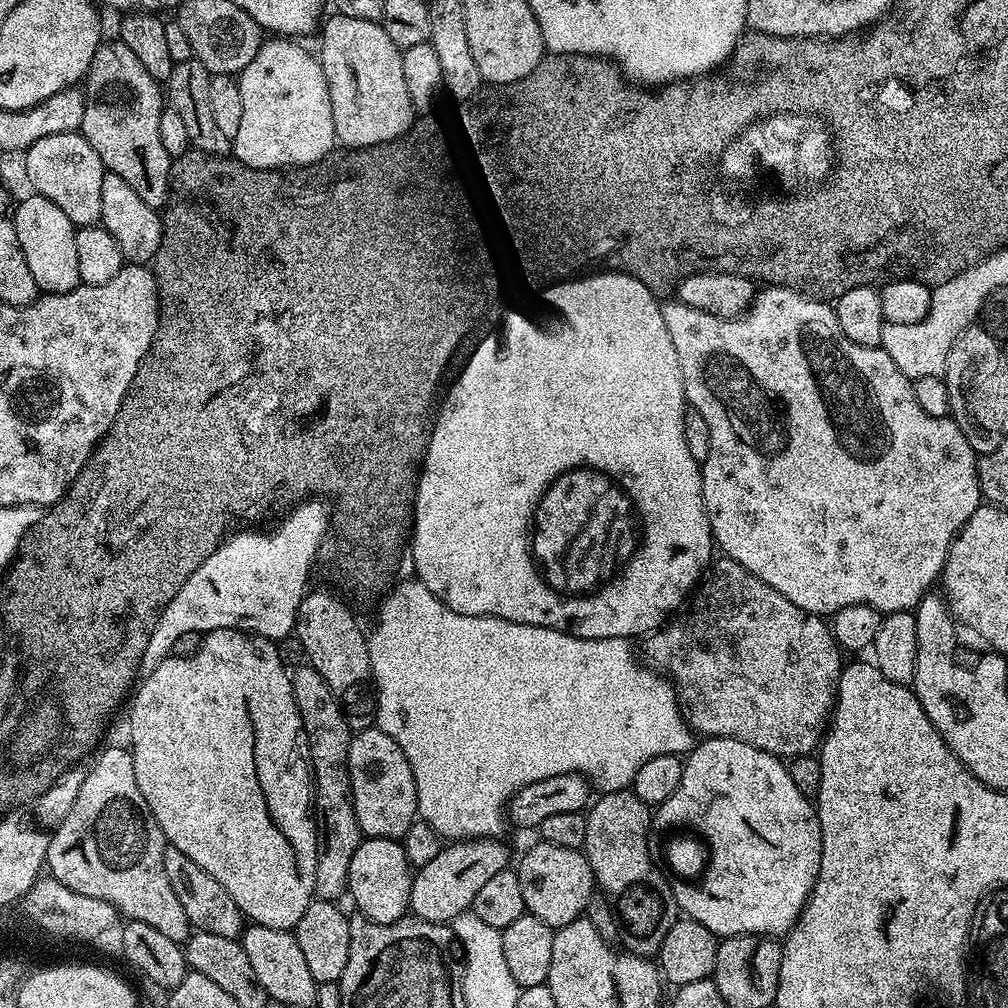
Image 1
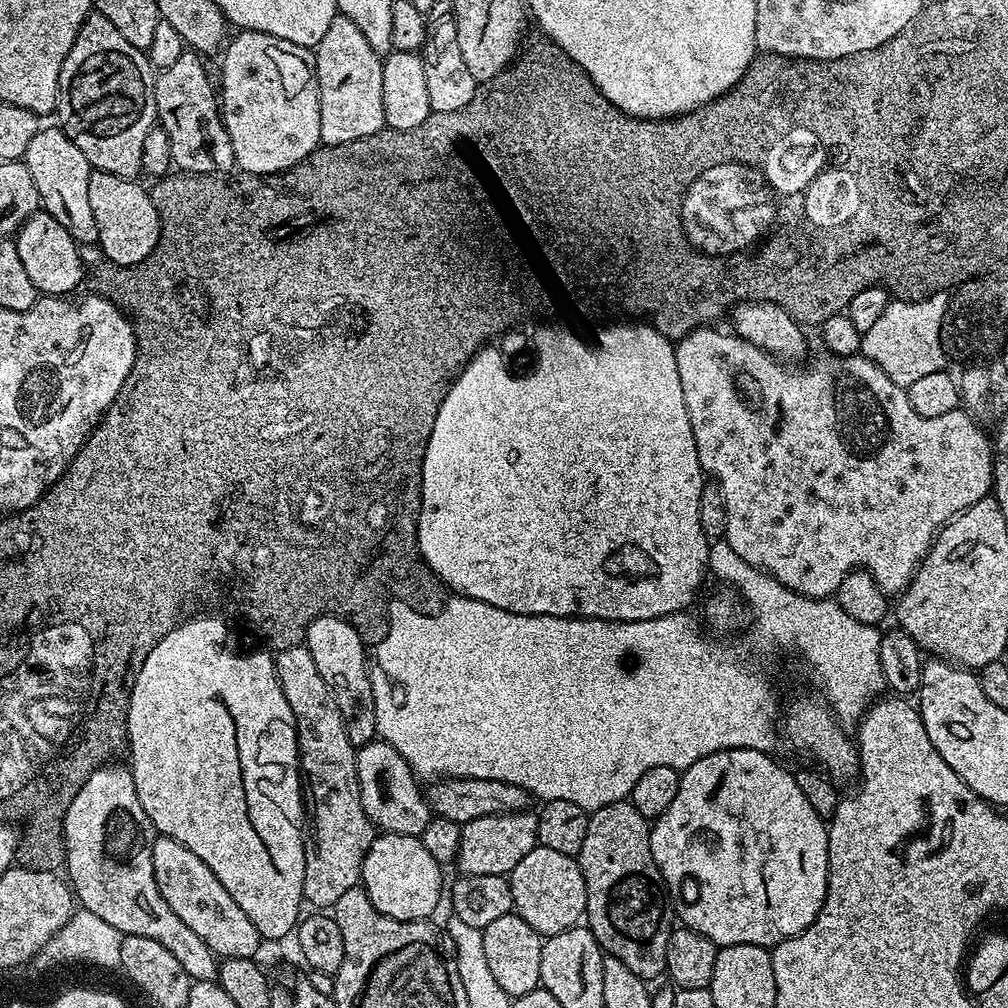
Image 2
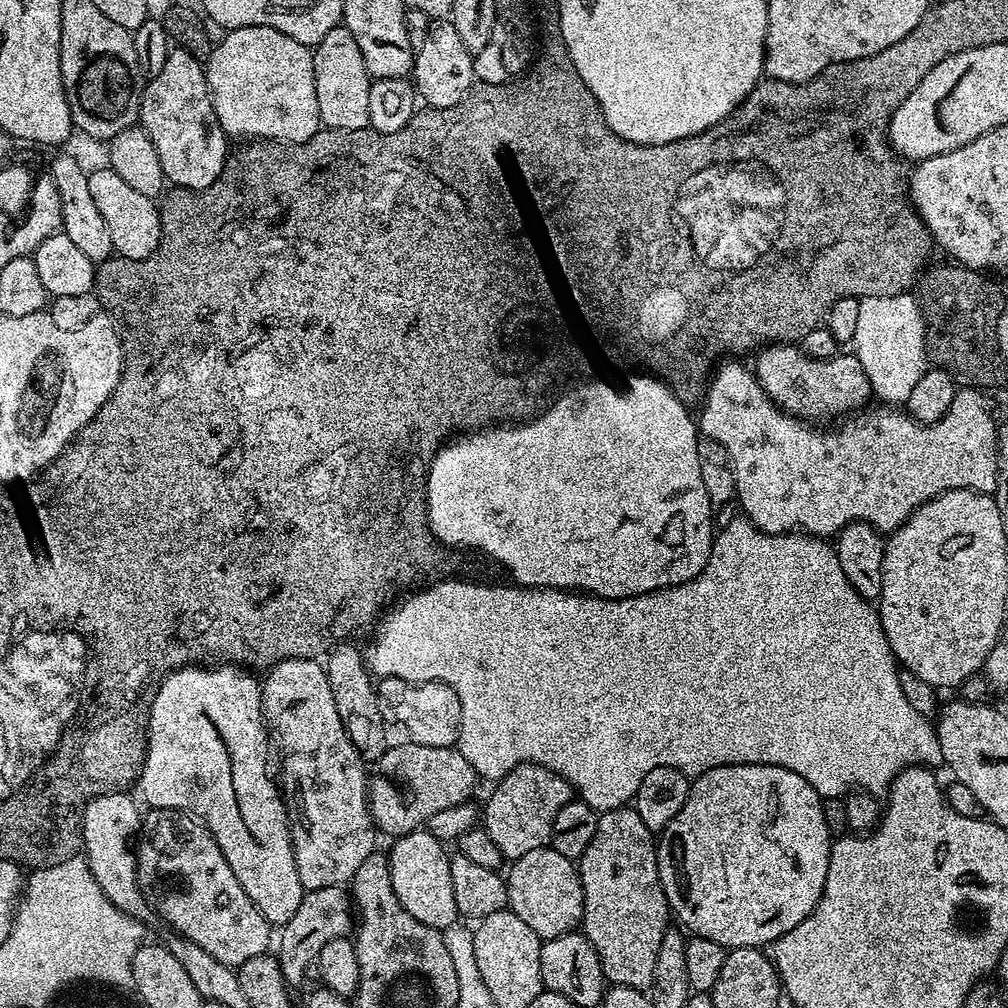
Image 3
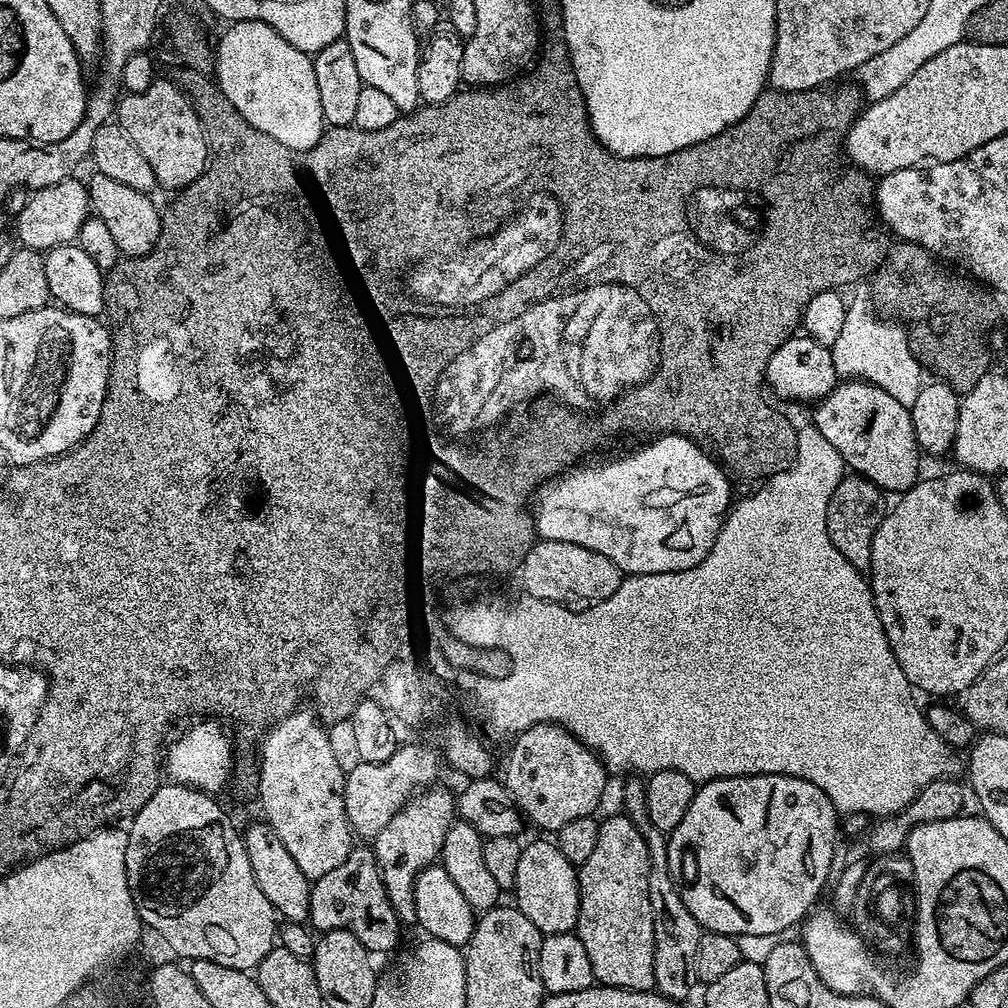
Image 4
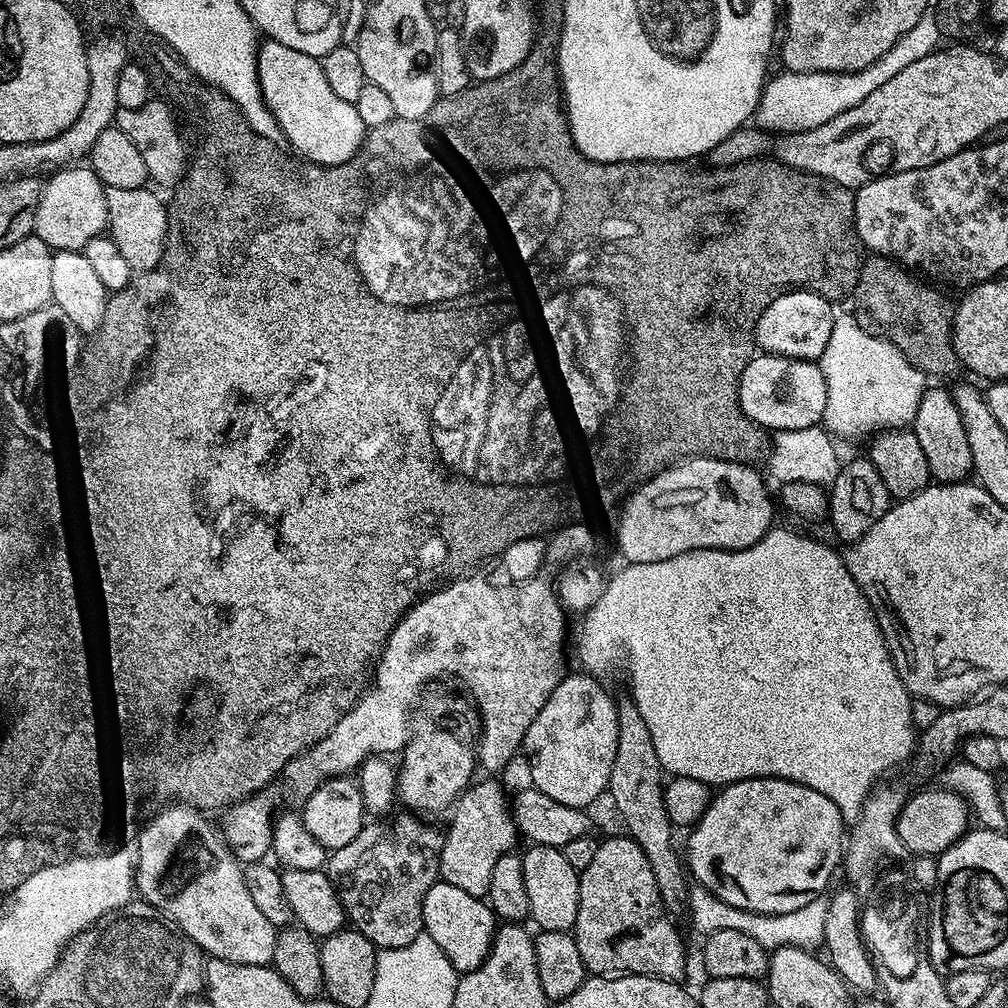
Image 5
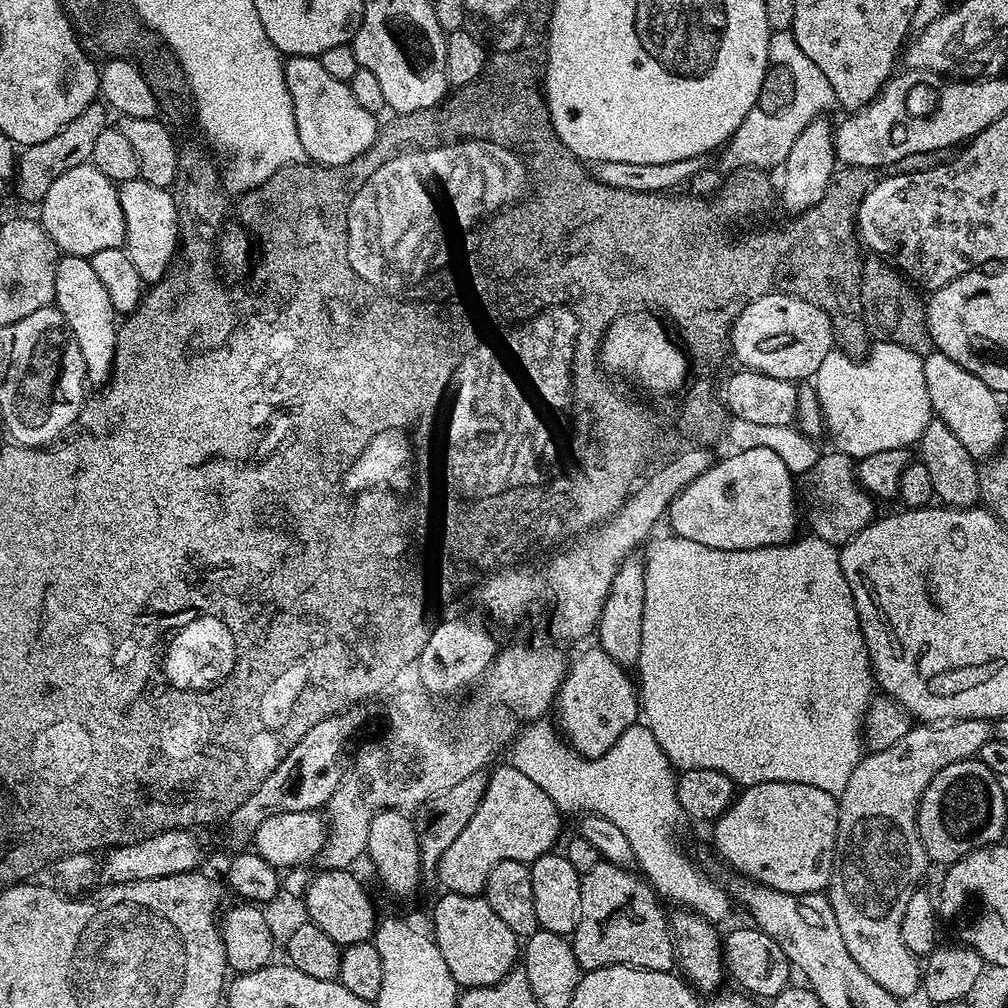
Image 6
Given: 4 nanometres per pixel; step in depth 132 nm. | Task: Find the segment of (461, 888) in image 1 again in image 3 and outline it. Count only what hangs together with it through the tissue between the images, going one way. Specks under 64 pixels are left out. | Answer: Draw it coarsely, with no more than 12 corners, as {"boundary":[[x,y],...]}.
{"boundary":[[520,764],[495,781],[482,827],[511,862],[545,847],[574,798],[560,773]]}

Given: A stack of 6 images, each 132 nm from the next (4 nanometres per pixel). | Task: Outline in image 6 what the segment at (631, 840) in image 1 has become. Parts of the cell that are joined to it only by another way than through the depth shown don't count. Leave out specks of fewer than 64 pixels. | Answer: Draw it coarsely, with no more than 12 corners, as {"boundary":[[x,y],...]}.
{"boundary":[[602,862],[580,877],[584,972],[672,972],[656,889]]}

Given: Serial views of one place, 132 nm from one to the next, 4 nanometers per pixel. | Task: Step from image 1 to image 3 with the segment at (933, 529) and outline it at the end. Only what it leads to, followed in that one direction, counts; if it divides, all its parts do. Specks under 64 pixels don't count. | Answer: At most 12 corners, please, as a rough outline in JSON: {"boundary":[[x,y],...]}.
{"boundary":[[724,362],[698,428],[764,532],[891,534],[995,493],[998,420],[961,387],[932,424],[777,408]]}

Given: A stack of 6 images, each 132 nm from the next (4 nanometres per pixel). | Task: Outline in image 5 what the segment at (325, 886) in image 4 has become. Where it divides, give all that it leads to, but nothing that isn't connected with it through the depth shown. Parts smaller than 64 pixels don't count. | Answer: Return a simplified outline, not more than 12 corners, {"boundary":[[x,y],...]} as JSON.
{"boundary":[[380,823],[331,853],[351,927],[377,949],[424,932],[445,833]]}

